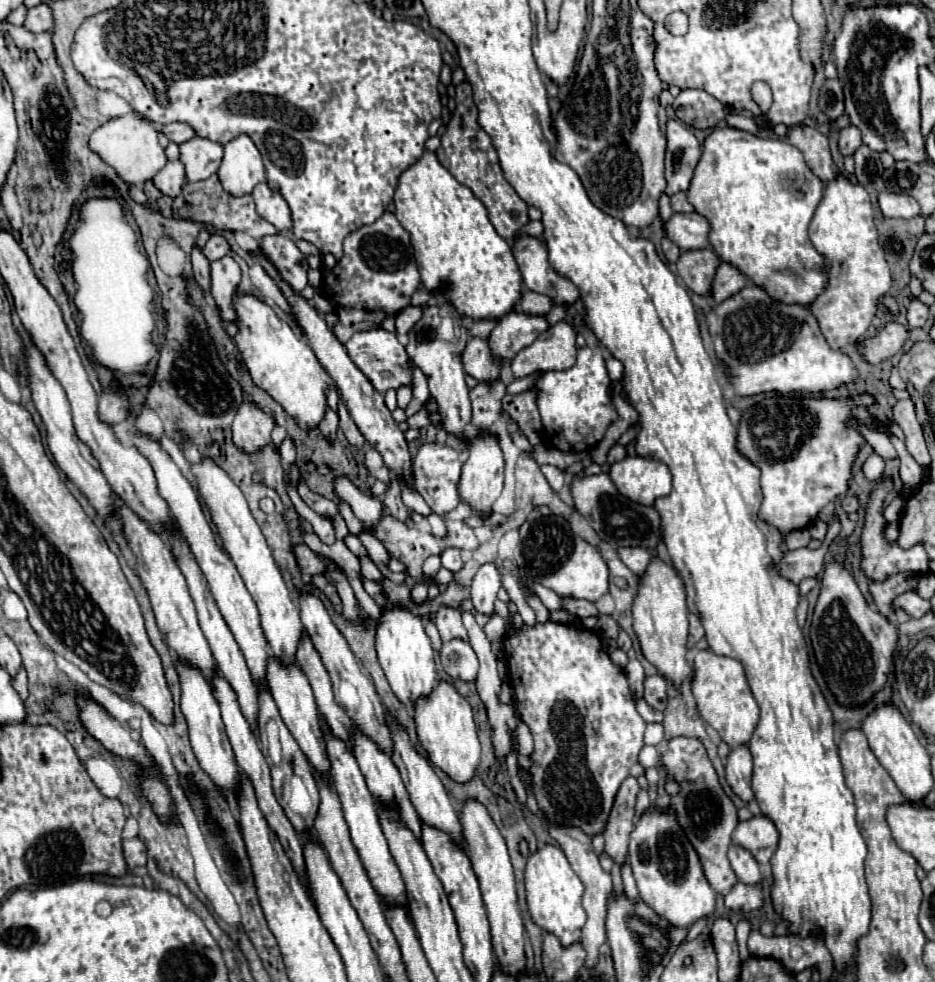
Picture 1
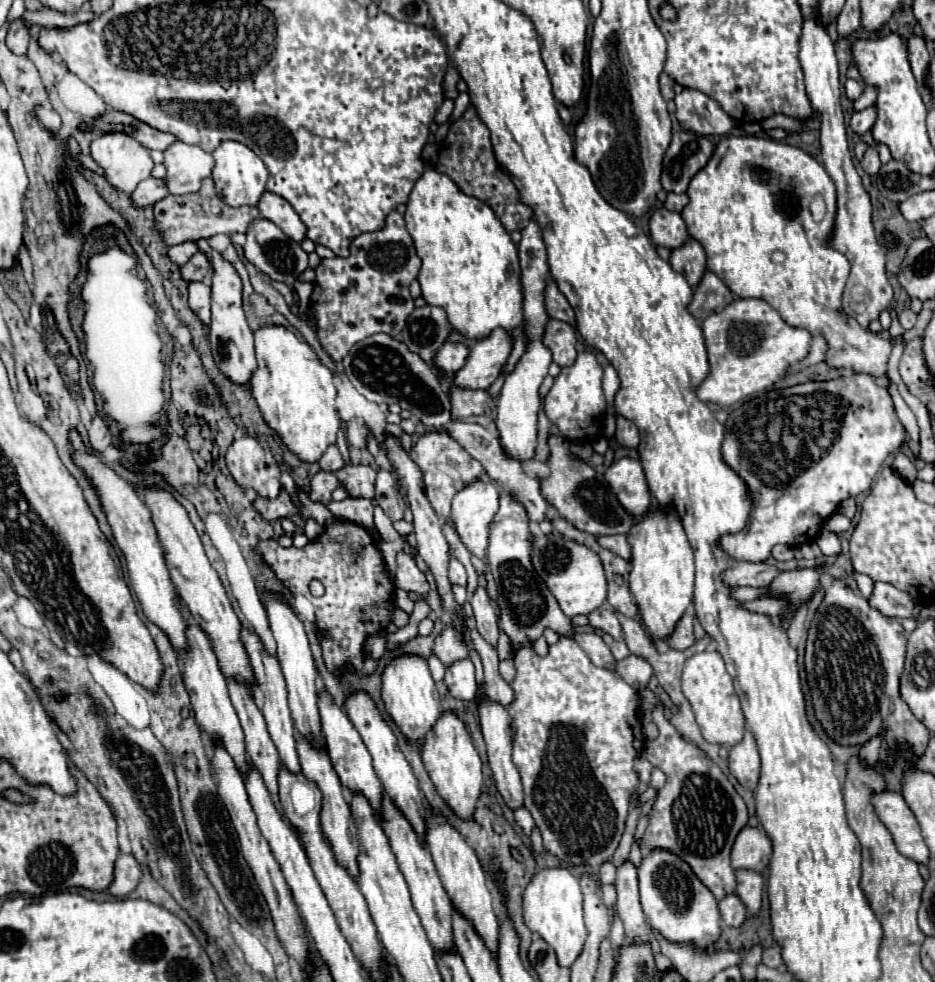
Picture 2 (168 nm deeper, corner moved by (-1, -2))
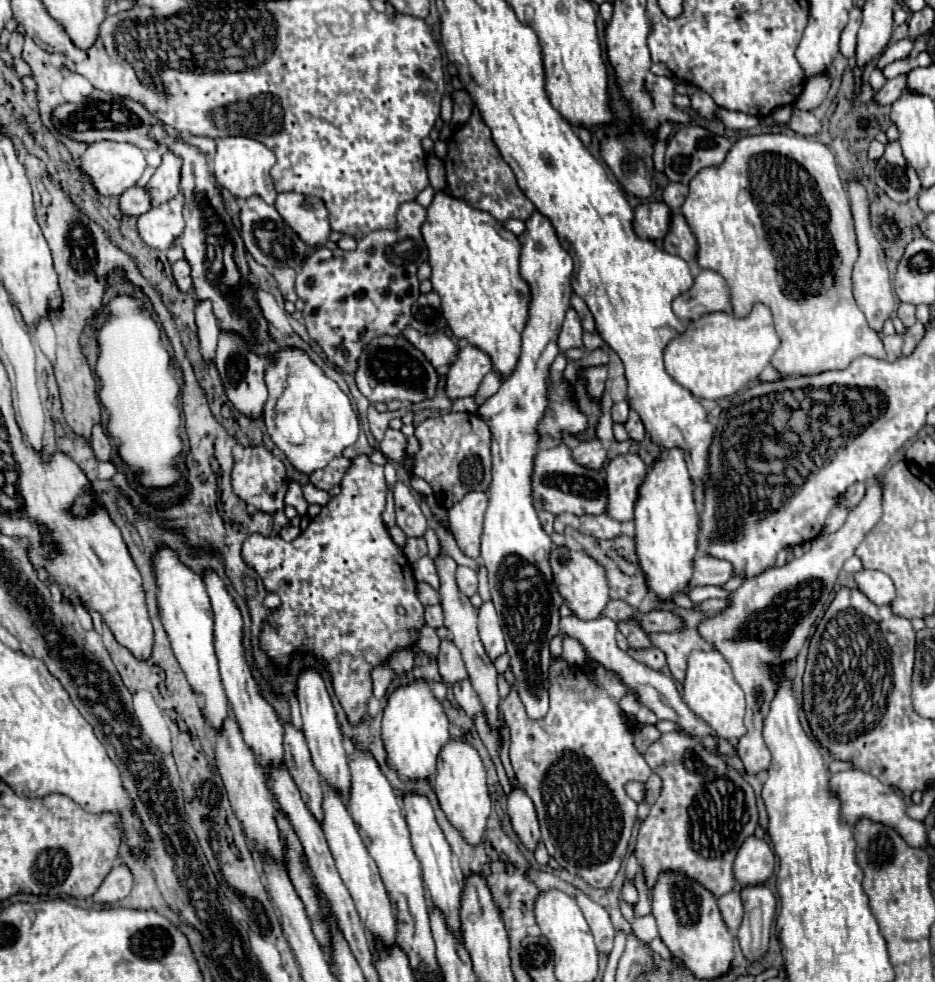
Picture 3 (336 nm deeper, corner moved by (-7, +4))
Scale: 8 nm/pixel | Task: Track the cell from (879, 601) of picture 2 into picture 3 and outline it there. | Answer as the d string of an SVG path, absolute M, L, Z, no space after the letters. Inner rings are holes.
M861 570L855 574L859 590L877 606L889 606L895 596L893 580L879 570Z

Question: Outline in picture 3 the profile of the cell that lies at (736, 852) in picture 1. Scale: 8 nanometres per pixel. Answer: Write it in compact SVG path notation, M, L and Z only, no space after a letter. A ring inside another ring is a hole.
M751 884L741 890L745 918L737 932L745 958L757 960L769 948L769 930L775 916L775 896L763 884Z

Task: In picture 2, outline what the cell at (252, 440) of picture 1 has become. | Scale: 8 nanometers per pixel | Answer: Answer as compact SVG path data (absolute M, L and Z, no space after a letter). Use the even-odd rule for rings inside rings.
M241 436L237 438L227 454L227 468L233 480L241 488L253 488L253 492L261 498L277 498L281 492L281 470L273 458L273 454L263 448L255 438Z

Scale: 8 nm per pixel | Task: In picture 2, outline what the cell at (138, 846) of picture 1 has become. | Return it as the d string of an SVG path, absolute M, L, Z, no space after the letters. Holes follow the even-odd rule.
M121 854L115 860L115 876L113 876L113 882L109 884L107 892L115 898L129 896L137 888L139 878L141 878L139 862L131 854Z

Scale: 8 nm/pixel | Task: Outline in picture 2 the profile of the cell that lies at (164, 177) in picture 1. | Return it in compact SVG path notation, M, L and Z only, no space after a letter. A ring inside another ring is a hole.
M147 178L147 180L139 182L139 186L131 192L131 202L137 208L147 208L165 196L167 196L167 186L163 186L163 180Z

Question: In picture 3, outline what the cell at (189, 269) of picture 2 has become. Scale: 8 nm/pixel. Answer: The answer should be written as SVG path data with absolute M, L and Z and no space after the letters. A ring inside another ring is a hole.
M177 260L177 262L173 264L173 276L175 276L177 286L179 286L183 292L189 292L189 290L193 288L191 268L189 268L189 262L187 262L187 260Z

